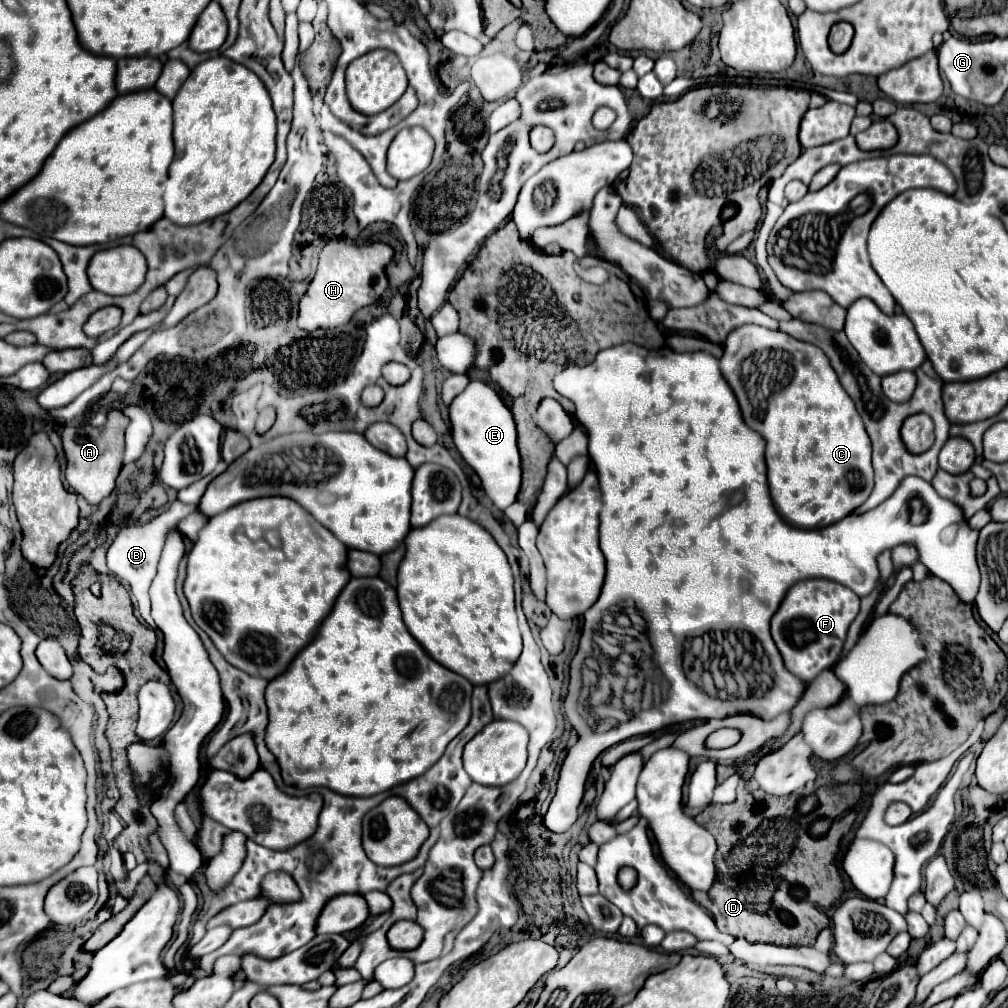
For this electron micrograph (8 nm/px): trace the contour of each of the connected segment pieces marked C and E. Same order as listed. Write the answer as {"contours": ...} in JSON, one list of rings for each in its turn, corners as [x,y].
{"contours":[[[[745,324],[729,332],[725,354],[719,362],[725,380],[739,400],[745,424],[767,440],[765,460],[771,498],[777,512],[789,524],[799,528],[823,528],[849,516],[869,498],[874,487],[871,440],[855,404],[847,398],[843,386],[839,386],[835,370],[817,346],[795,340],[781,330]]],[[[469,382],[469,386],[451,404],[453,440],[465,462],[479,474],[485,494],[491,502],[505,510],[517,500],[521,486],[521,458],[517,450],[517,430],[509,406],[497,390],[485,382]]]]}

